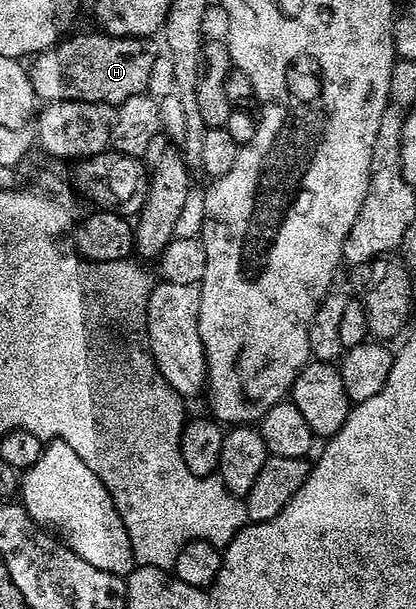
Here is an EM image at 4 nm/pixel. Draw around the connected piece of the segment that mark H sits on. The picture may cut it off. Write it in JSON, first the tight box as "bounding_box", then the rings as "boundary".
{"bounding_box":[27,32,155,104],"boundary":[[[106,32],[62,40],[34,55],[27,66],[36,99],[49,102],[118,104],[148,89],[155,70],[155,50],[142,38],[116,38]]]}

